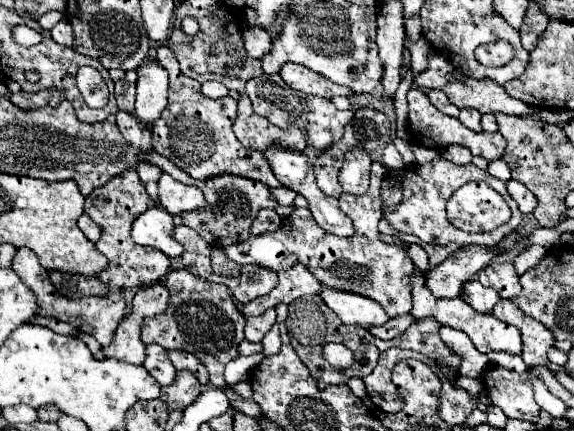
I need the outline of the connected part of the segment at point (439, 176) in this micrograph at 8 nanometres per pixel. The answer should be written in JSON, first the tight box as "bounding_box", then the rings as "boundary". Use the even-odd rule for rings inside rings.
{"bounding_box":[383,158,523,246],"boundary":[[[439,158],[435,162],[429,164],[421,164],[421,166],[413,166],[405,170],[405,178],[401,182],[401,190],[403,190],[403,200],[393,206],[393,208],[383,208],[383,218],[399,232],[405,234],[413,234],[417,236],[421,242],[431,242],[431,244],[449,244],[449,242],[457,242],[457,244],[479,244],[479,246],[495,246],[499,244],[507,234],[511,234],[523,220],[521,212],[517,210],[517,204],[513,202],[513,198],[509,196],[505,182],[493,178],[487,170],[479,170],[473,164],[467,166],[457,166],[445,158]],[[471,180],[481,180],[487,182],[493,190],[497,190],[505,202],[511,208],[511,220],[505,222],[505,226],[499,226],[497,230],[491,230],[489,234],[469,234],[469,232],[461,232],[455,226],[449,224],[447,216],[445,216],[445,204],[449,200],[449,196],[461,188],[463,184],[471,182]]]}

